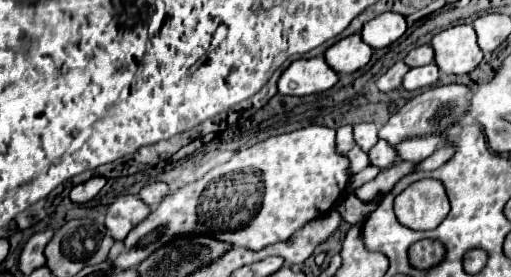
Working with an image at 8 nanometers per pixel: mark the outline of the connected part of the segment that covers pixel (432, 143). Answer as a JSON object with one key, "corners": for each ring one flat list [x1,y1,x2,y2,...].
{"corners":[[429,133,421,137,411,137,411,139,403,139,401,143,397,143,395,151,401,161,419,163,427,159,433,153,433,149,437,149,445,139,447,139,447,133]]}

